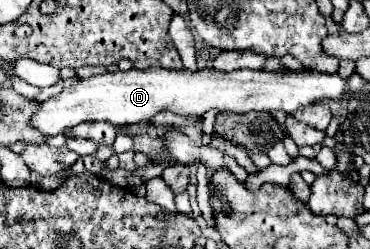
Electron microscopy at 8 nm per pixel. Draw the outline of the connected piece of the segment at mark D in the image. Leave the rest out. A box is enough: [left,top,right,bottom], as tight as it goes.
[30,67,346,137]

